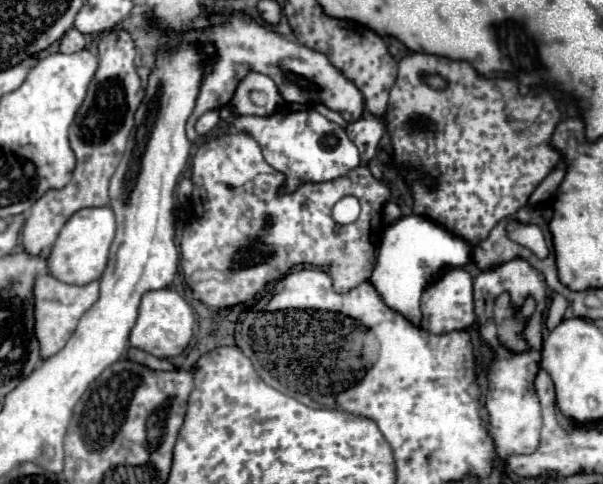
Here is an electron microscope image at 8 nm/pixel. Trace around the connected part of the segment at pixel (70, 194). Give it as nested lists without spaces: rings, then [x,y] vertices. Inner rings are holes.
[[[110,30],[102,36],[100,44],[100,66],[94,80],[90,82],[88,96],[80,106],[74,124],[70,126],[70,146],[78,158],[72,180],[66,188],[48,190],[38,202],[34,202],[30,216],[22,230],[24,250],[30,254],[46,252],[58,238],[60,228],[66,224],[64,214],[74,214],[82,208],[108,206],[108,184],[122,160],[122,148],[126,146],[128,134],[134,126],[134,112],[144,98],[144,88],[134,66],[136,48],[134,40],[126,30]],[[64,212],[64,214],[62,214]]]

